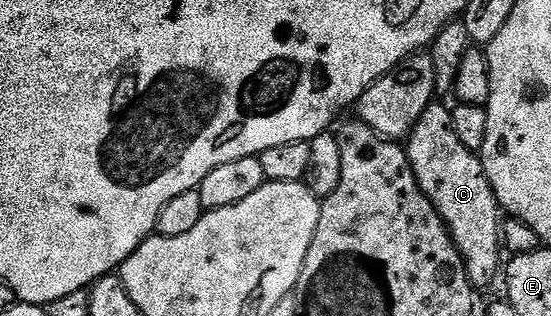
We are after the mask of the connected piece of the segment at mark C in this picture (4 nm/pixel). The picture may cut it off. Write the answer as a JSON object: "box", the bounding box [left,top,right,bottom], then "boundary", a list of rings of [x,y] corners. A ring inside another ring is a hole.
{"box":[404,102,500,292],"boundary":[[[431,102],[422,113],[416,128],[405,139],[404,149],[424,196],[428,196],[445,220],[454,238],[454,246],[462,253],[470,283],[475,291],[482,292],[485,286],[500,278],[500,207],[488,184],[481,157],[475,151],[464,148],[456,132],[452,132],[451,107],[441,106],[440,102]]]}

